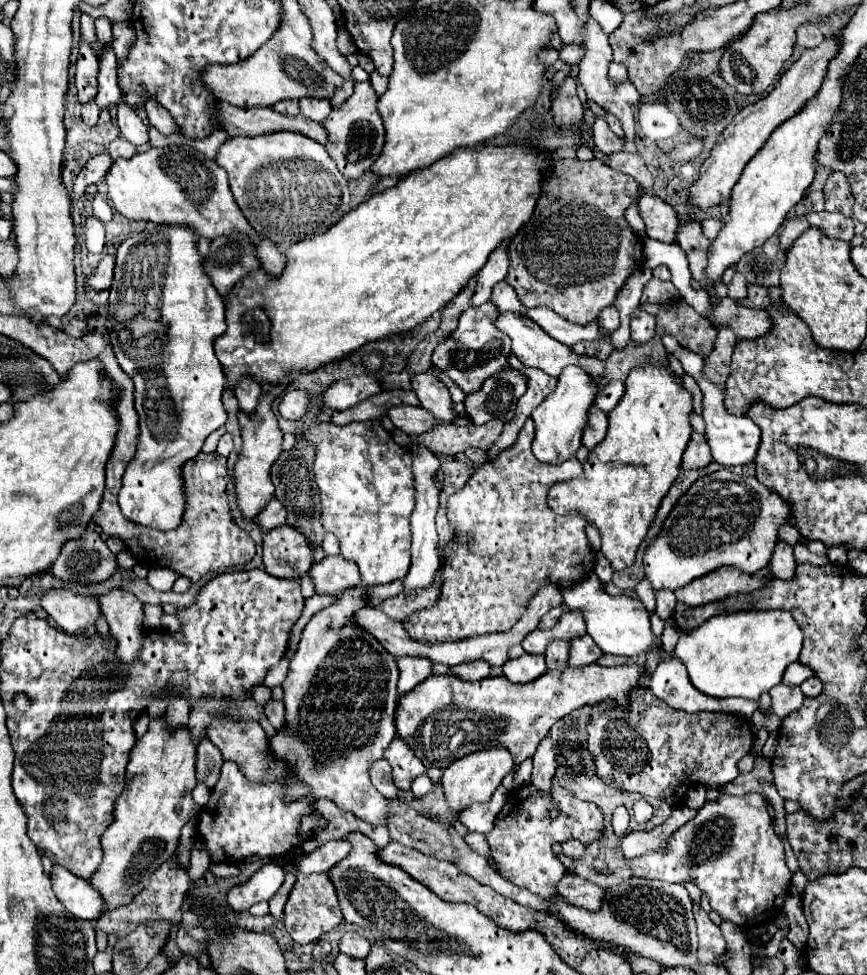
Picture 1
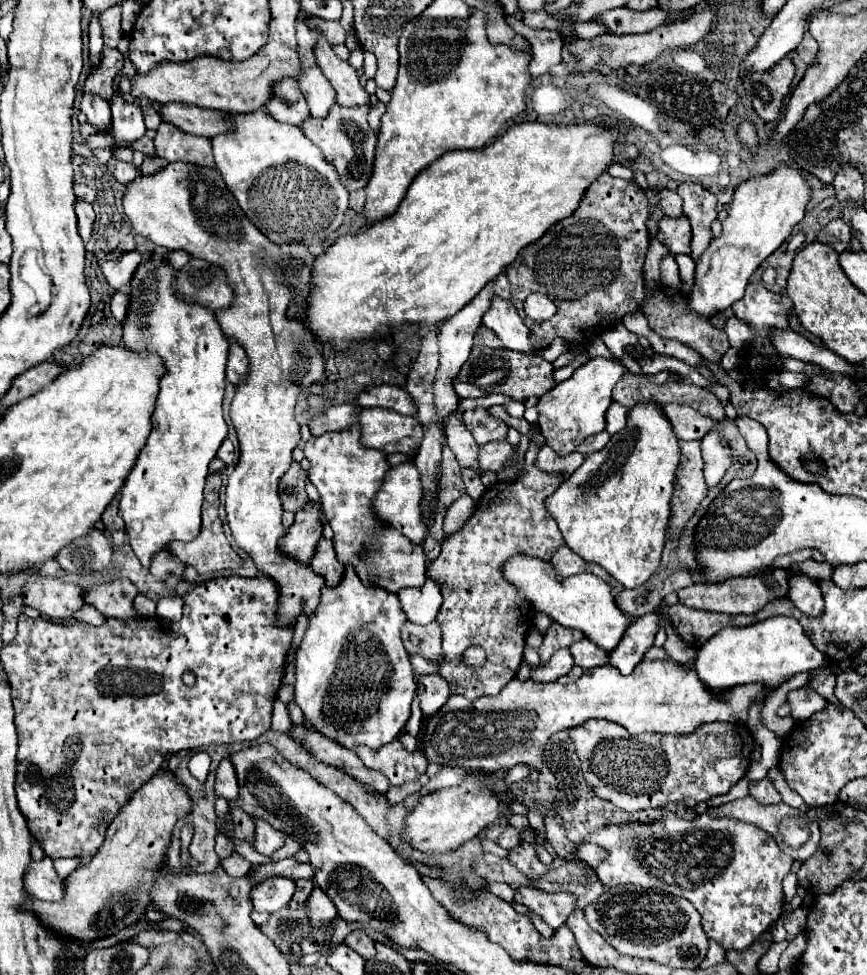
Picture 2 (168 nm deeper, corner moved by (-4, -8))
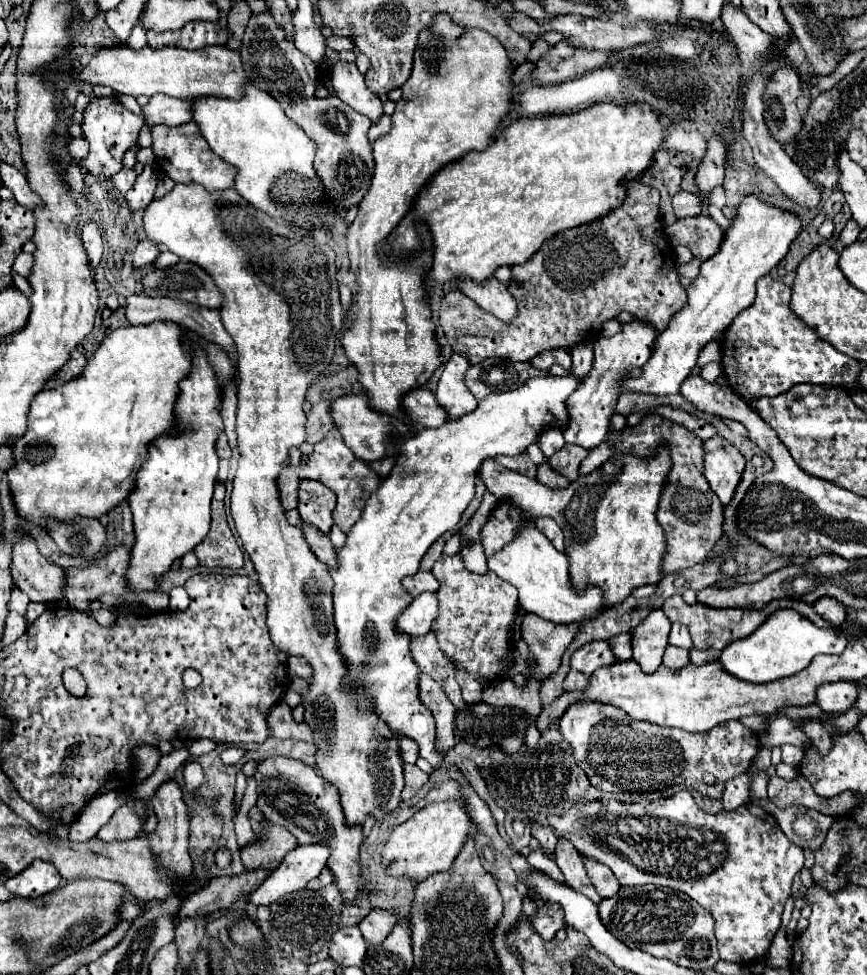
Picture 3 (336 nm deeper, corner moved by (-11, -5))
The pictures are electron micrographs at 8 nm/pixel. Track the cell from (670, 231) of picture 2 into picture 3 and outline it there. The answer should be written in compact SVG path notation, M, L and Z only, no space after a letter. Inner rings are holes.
M707 215L677 219L665 231L671 243L689 247L691 253L701 261L707 261L709 257L713 257L725 237L725 231Z

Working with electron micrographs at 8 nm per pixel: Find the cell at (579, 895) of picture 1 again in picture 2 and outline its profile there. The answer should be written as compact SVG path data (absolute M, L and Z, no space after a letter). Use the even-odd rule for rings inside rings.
M516 888L514 898L516 902L528 906L532 912L542 916L544 922L554 930L564 924L570 912L576 910L574 896L570 896L570 892L546 894L536 888Z

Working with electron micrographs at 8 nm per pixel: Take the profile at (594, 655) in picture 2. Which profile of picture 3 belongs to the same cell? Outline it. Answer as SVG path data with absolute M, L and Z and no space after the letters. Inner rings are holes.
M621 633L621 635L611 637L609 645L615 651L615 655L621 657L621 661L629 661L631 659L633 651L631 651L631 637L629 637L629 633Z

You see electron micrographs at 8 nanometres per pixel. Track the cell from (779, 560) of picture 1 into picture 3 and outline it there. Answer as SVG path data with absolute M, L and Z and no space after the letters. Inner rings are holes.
M821 597L819 601L813 603L813 609L817 611L819 617L823 617L825 621L829 621L835 627L841 627L845 621L845 607L831 597Z

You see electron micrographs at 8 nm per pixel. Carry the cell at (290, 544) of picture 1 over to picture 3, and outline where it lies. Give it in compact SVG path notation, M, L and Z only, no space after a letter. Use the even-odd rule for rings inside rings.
M303 479L299 485L299 513L301 519L319 531L329 531L333 527L335 493L311 479Z

